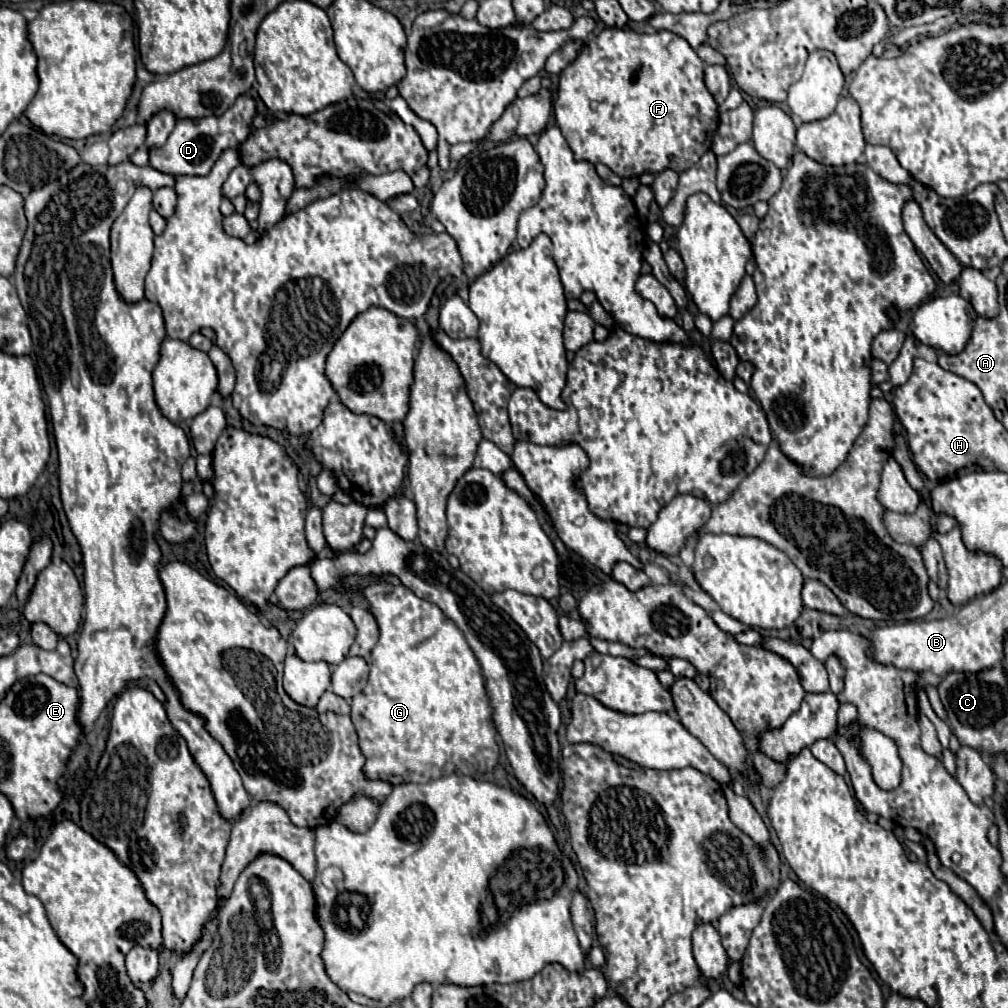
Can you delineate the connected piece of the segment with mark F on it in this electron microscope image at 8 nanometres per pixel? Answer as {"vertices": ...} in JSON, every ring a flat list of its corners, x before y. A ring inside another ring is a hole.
{"vertices":[[603,29,599,35,589,37,585,41,585,45,581,47,577,59,573,59,573,63,569,63,569,67,565,67,565,71,561,71,561,75,559,75,557,99,555,99,553,111,555,111,557,125,563,131,573,155,575,155,575,159,577,161,589,161,593,165,603,163,613,173,617,173,619,177,639,177,643,171,659,173,659,171,663,171,667,167,671,167,671,169,681,173,681,171,693,167,697,163,697,159,705,151,709,151,713,135,717,131,717,123,719,123,717,103,715,103,713,95,709,95,709,89,705,87,705,63,699,59,699,55,691,49,691,45,683,37,679,37,679,35,675,35,671,31,655,31,651,35,651,33,635,33,631,29]]}

